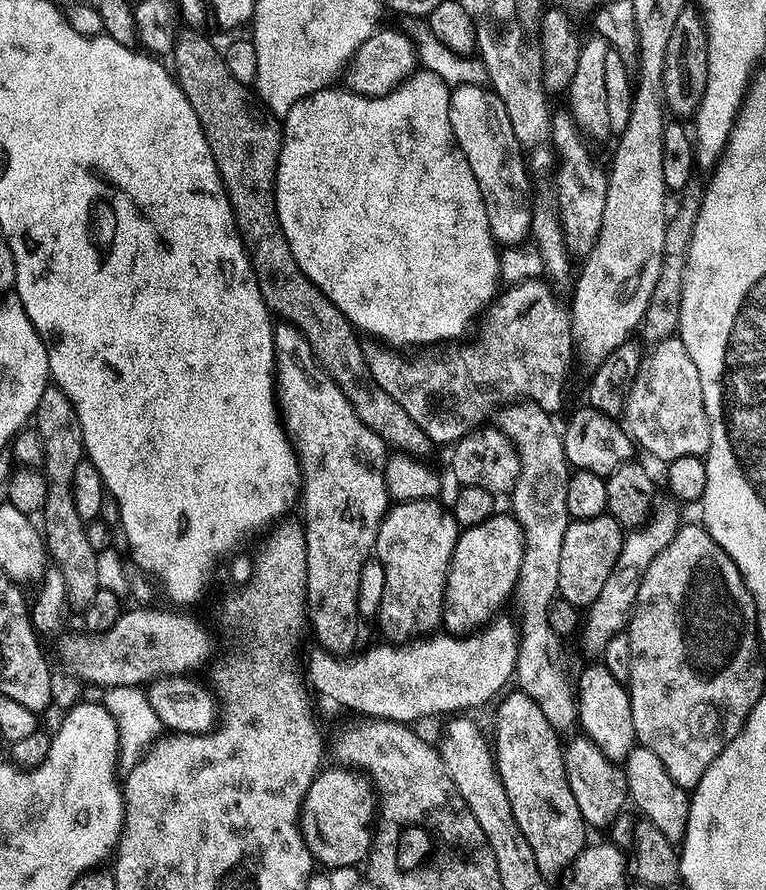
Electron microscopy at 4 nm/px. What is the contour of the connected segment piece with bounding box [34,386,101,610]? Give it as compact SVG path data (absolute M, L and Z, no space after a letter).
M50 386L38 398L38 406L34 417L34 427L44 443L43 473L48 480L46 502L42 513L42 535L50 560L54 563L55 571L62 574L66 582L68 603L73 609L82 610L90 606L94 594L101 588L98 582L97 545L92 545L88 537L86 522L74 507L74 470L78 470L78 462L86 459L82 426L78 422L78 414L66 398L66 394L58 387Z

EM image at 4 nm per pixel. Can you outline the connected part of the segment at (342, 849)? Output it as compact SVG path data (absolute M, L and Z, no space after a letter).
M348 766L340 768L325 767L314 778L310 790L304 799L301 809L300 825L304 834L304 841L312 852L313 861L320 860L325 869L352 868L355 864L363 865L368 859L368 853L372 851L374 841L374 825L378 820L378 792L373 781L363 771L353 770Z

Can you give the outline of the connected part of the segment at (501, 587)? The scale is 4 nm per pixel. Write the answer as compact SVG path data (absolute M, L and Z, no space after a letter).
M493 514L486 522L463 529L456 539L444 587L442 624L449 633L467 634L483 627L501 611L500 606L508 595L517 591L516 583L522 570L524 532L515 516L500 515Z

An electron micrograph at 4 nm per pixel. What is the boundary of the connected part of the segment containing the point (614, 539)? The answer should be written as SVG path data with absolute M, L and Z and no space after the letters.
M610 515L585 520L572 520L562 538L562 558L558 565L558 596L570 602L575 608L584 610L598 598L602 585L606 582L626 535L618 521Z

